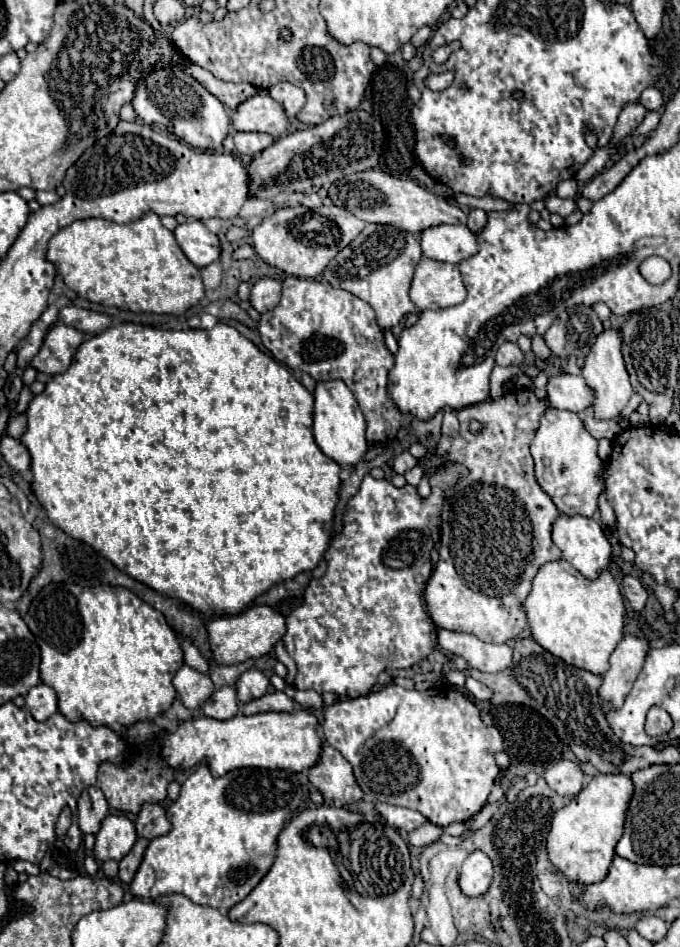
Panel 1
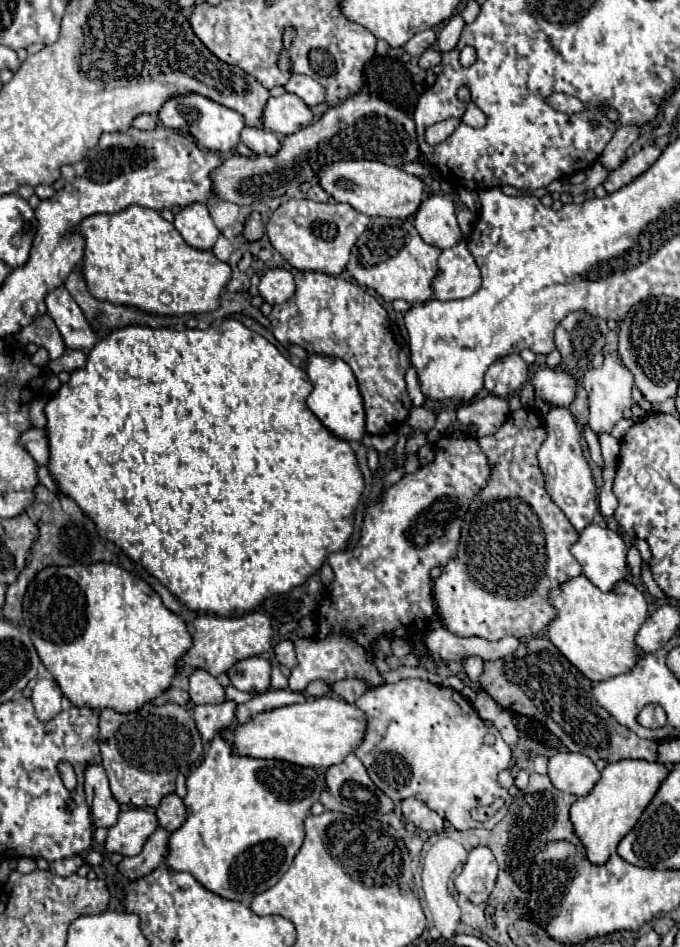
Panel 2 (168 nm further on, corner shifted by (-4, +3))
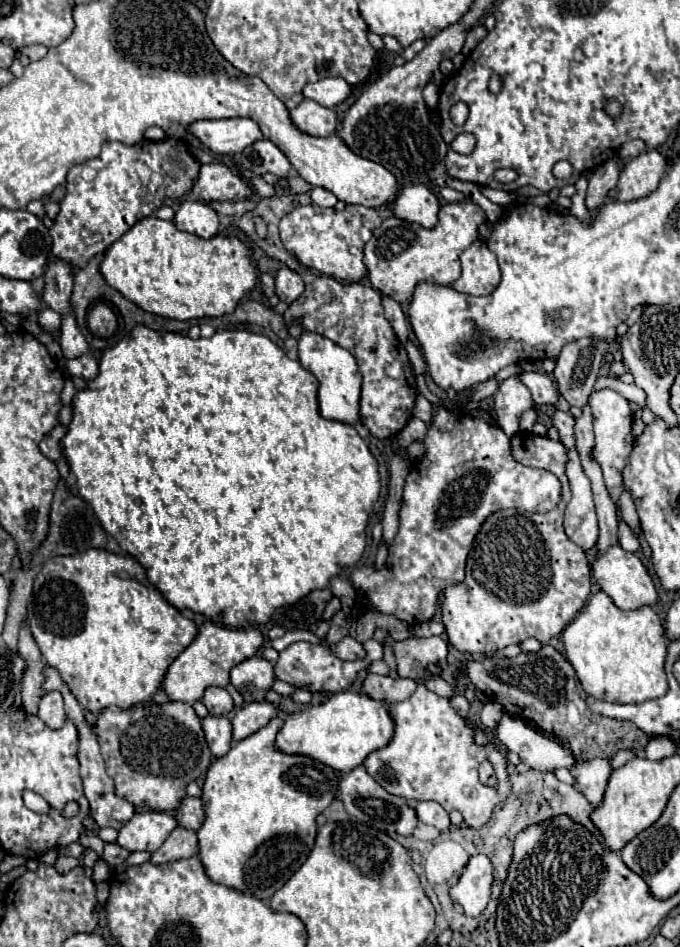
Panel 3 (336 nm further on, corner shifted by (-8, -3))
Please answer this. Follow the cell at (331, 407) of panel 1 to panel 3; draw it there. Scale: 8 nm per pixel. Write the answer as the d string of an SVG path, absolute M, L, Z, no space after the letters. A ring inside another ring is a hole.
M303 332L299 338L299 362L317 376L319 380L319 408L329 420L353 424L359 420L359 394L361 394L361 372L353 354L333 340L317 334Z

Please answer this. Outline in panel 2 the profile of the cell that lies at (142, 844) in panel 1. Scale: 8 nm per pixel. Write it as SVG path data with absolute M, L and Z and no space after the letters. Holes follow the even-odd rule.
M157 828L145 842L143 850L137 856L123 858L117 864L117 870L129 880L139 880L147 876L149 872L153 872L157 866L163 864L165 852L167 852L167 840L169 840L169 832L165 832L163 828Z

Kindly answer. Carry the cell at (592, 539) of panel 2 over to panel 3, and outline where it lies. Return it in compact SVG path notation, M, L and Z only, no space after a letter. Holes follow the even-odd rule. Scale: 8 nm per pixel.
M613 546L613 550L607 550L607 554L599 556L593 564L593 576L601 590L613 598L613 602L621 610L639 610L643 606L655 606L659 600L655 582L647 570L647 566L641 562L637 554L625 552L621 546Z

